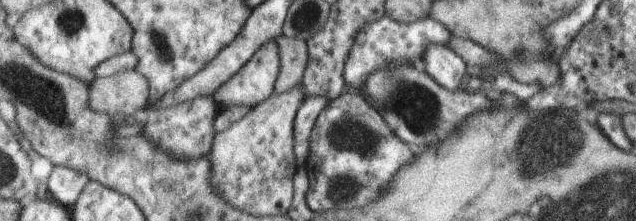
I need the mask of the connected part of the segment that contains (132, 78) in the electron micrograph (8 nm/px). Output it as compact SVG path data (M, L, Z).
M137 69L113 78L98 78L90 84L89 104L93 110L110 116L127 117L147 107L150 84Z

